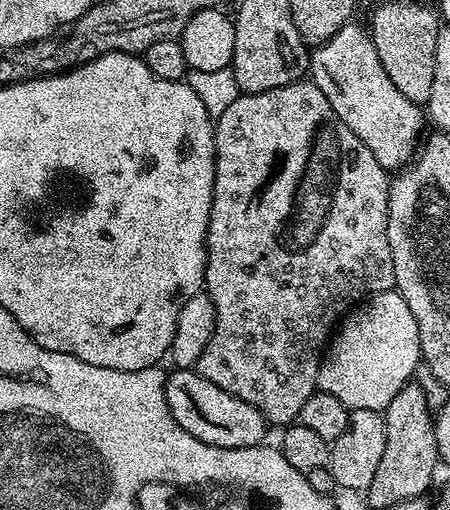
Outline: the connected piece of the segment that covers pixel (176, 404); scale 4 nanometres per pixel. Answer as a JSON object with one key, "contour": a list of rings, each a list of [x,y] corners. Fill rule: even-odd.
{"contour":[[[176,368],[171,372],[173,374],[169,373],[164,380],[166,404],[170,408],[174,420],[178,420],[178,424],[182,424],[182,428],[186,428],[186,432],[190,432],[198,440],[202,440],[206,444],[214,444],[218,448],[250,448],[259,446],[265,441],[266,423],[262,412],[258,412],[258,408],[246,404],[246,400],[238,400],[238,396],[230,396],[230,392],[222,392],[222,388],[218,388],[218,384],[210,384],[210,380],[203,378],[195,369]]]}

